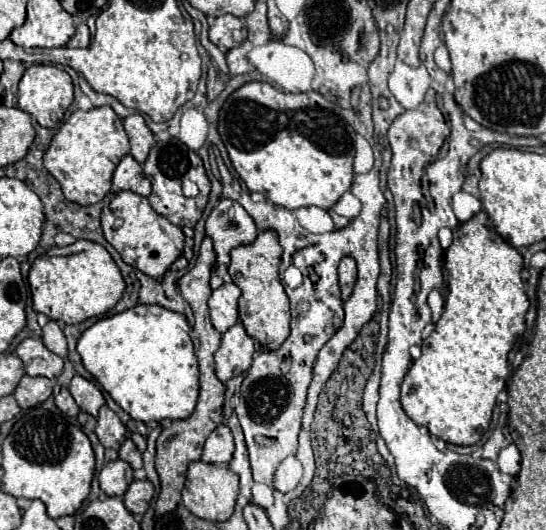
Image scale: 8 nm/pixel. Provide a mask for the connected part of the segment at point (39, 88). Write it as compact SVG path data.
M31 65L19 83L19 109L29 113L41 127L57 127L73 101L73 81L57 65Z

